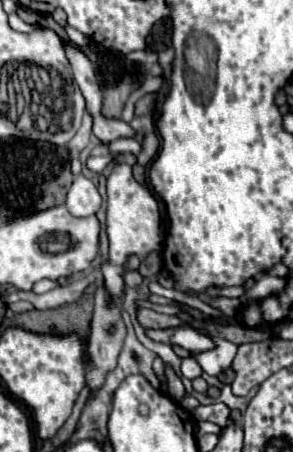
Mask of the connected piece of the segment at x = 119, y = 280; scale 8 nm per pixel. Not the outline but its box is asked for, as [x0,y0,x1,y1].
[101,163,163,299]

